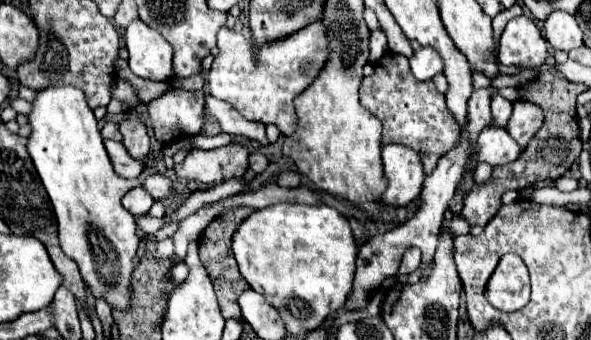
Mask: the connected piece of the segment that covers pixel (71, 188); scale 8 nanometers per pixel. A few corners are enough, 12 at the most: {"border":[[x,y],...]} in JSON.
{"border":[[82,90],[38,92],[28,152],[62,252],[126,310],[140,238]]}

